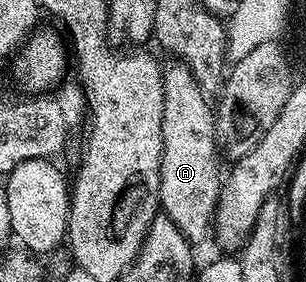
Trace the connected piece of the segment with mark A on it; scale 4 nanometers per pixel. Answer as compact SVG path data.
M172 63L173 65L165 65L161 78L163 79L163 159L161 160L161 170L159 171L159 206L160 212L171 219L175 223L175 227L179 227L179 231L183 231L183 235L188 239L190 245L200 246L200 241L205 241L214 236L215 218L217 215L217 200L221 194L221 182L223 180L223 169L217 166L217 157L219 158L219 150L217 148L217 126L215 124L215 109L207 98L206 90L193 78L192 73L180 63Z

